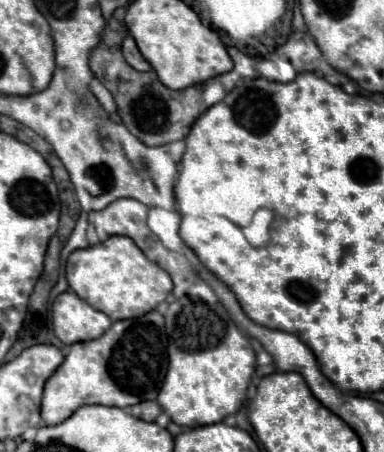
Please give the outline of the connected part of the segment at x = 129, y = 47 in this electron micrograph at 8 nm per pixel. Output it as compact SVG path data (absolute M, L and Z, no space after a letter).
M127 36L123 40L121 48L123 48L123 56L125 56L129 66L133 66L139 72L149 72L151 70L151 64L141 56L141 52L139 52L139 48L137 48L137 44L135 44L135 40L131 36Z

